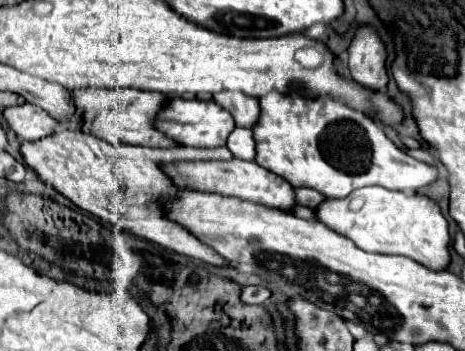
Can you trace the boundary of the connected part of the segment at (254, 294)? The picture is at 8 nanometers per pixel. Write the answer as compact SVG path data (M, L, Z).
M244 287L242 289L242 301L244 303L250 303L250 305L260 305L260 303L264 303L268 297L270 297L272 293L270 293L270 289L266 289L266 287Z

